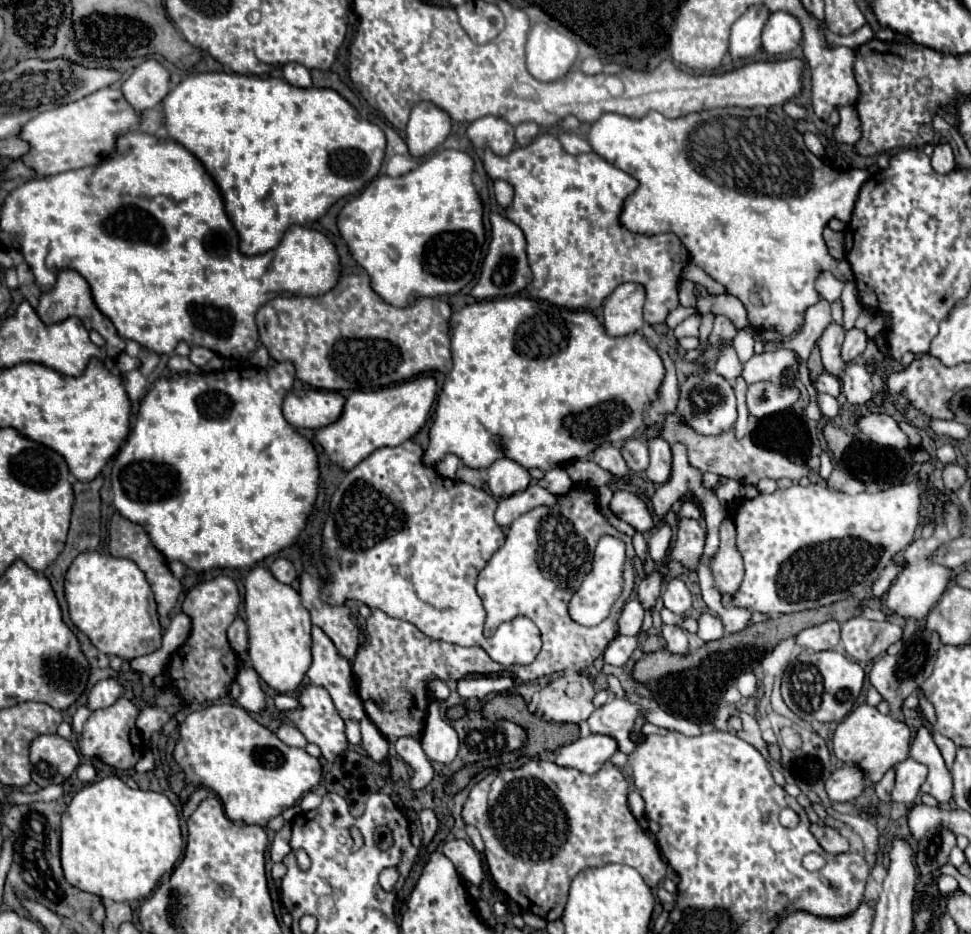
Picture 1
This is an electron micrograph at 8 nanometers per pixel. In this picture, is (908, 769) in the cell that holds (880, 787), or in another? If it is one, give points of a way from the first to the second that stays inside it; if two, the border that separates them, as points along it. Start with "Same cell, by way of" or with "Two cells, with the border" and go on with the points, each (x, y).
Two cells, with the border (892, 802), (890, 795), (894, 788), (896, 778), (896, 767)

